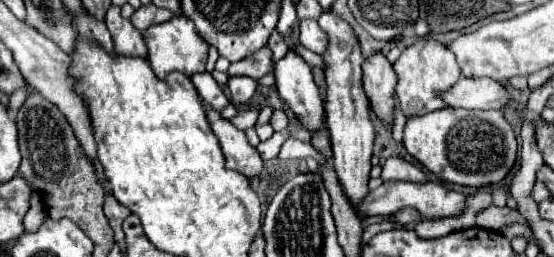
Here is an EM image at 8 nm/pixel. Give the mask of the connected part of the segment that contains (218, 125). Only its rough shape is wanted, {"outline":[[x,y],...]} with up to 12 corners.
{"outline":[[206,108],[226,168],[256,178],[264,162],[246,134]]}

